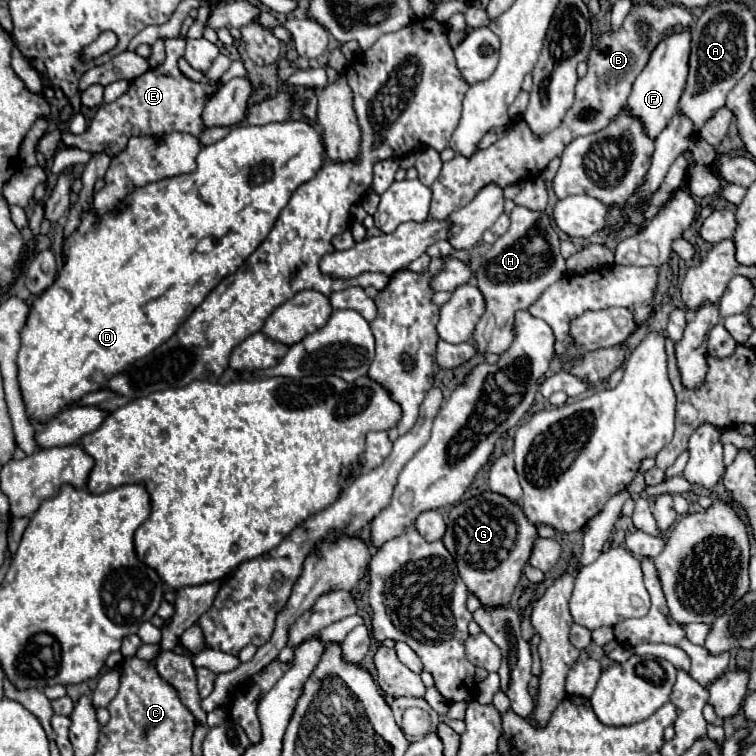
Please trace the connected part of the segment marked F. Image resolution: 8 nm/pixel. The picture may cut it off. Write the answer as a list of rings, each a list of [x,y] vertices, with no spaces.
[[[690,27],[666,35],[650,55],[648,65],[638,75],[632,93],[628,97],[628,109],[632,115],[640,117],[644,129],[650,137],[656,137],[678,111],[680,93],[684,93],[684,81],[688,77],[688,53],[690,53]]]

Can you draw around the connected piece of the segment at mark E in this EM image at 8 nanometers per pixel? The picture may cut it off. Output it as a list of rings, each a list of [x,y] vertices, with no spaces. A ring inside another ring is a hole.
[[[180,37],[164,39],[164,47],[166,47],[166,61],[160,67],[150,69],[144,75],[136,77],[130,83],[128,93],[122,95],[120,99],[98,107],[89,128],[82,135],[64,131],[62,143],[68,147],[90,151],[90,153],[106,151],[112,157],[126,147],[126,141],[130,135],[164,135],[170,131],[182,131],[182,133],[190,133],[198,137],[202,145],[210,145],[222,139],[230,131],[230,127],[204,129],[202,119],[200,119],[200,113],[208,101],[208,95],[214,93],[218,87],[208,85],[208,83],[196,83],[180,73],[178,59],[184,55],[186,39],[180,39]]]

